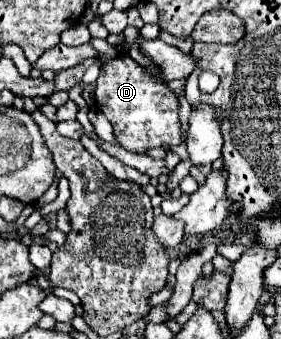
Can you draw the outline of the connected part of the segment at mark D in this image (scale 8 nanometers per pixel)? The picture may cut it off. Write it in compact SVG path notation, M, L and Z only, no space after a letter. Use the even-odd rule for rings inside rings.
M126 52L100 66L94 100L98 110L112 124L120 146L130 152L146 154L150 148L156 146L174 148L184 140L182 122L178 118L178 94L168 88L168 84L160 76L160 70L158 76L150 76L148 70L136 64Z

